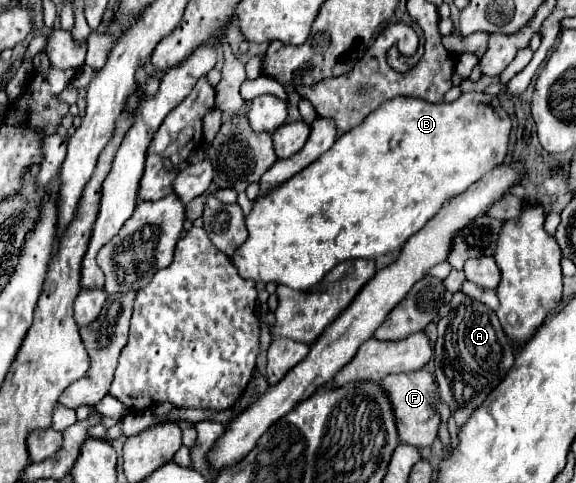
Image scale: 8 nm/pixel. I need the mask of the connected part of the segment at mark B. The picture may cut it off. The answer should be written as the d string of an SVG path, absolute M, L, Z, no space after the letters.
M468 92L468 94L462 94L454 102L440 102L440 104L430 104L420 98L394 98L394 100L386 102L380 110L370 114L370 118L366 118L366 122L362 122L362 126L350 130L348 134L342 134L326 154L322 154L316 162L312 162L308 168L304 168L298 176L290 178L290 182L286 182L282 188L276 188L270 194L262 196L258 202L254 202L252 212L246 216L246 226L248 226L250 236L232 256L232 262L238 268L238 274L242 278L254 280L254 282L278 282L278 284L290 286L294 290L310 290L336 264L340 264L344 260L352 260L352 258L376 260L384 254L400 250L402 244L412 234L416 234L426 224L426 220L432 218L436 214L436 210L440 210L440 206L446 200L450 200L452 196L466 190L474 180L482 178L482 174L486 174L486 170L490 170L490 166L494 166L506 158L510 130L512 130L512 120L510 120L508 112L502 108L502 104L498 102L498 96L492 96L486 92Z

